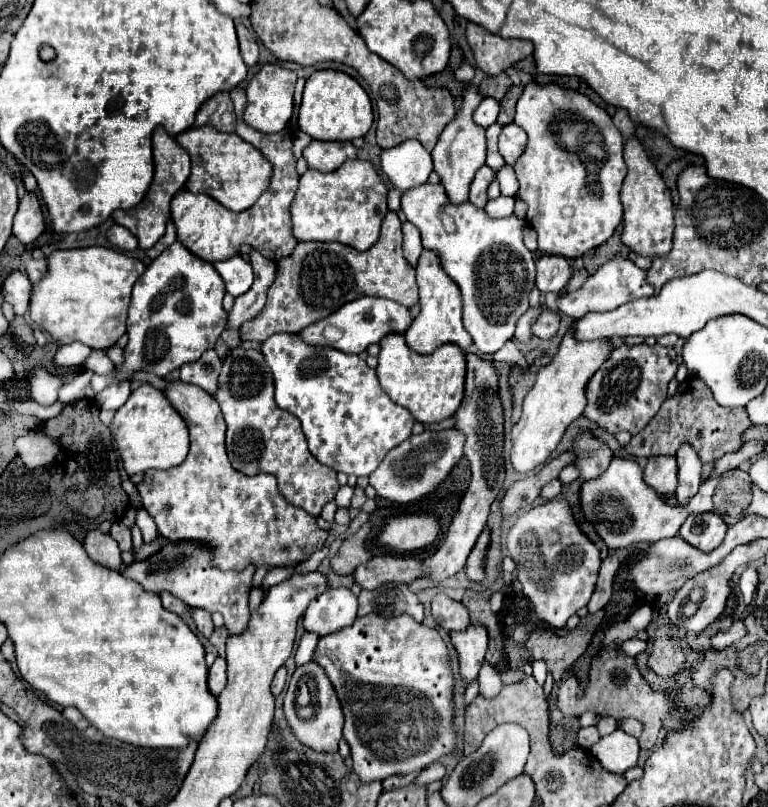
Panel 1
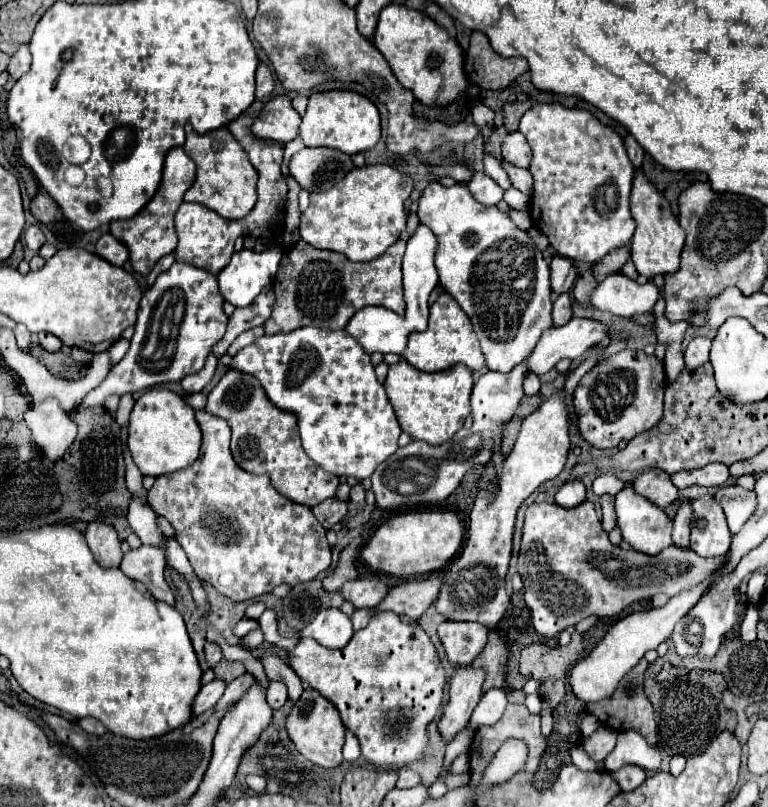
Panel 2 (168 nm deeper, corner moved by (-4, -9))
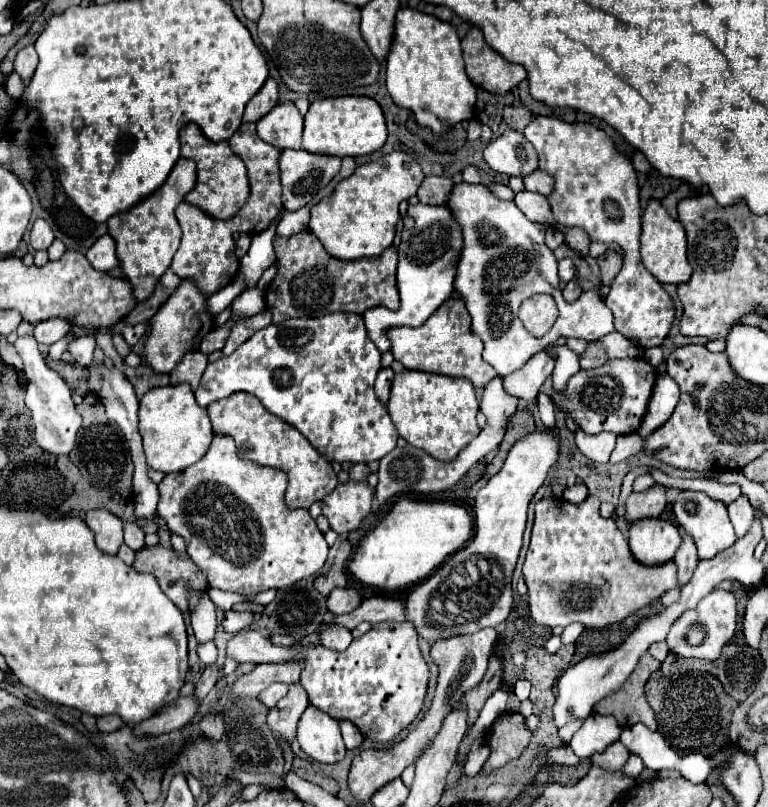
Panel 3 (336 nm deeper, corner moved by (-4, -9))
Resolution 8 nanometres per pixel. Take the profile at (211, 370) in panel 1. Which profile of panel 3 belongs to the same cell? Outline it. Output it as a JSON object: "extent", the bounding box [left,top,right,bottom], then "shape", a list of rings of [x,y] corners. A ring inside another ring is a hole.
{"extent":[169,350,207,390],"shape":[[[193,350],[193,352],[187,352],[179,366],[175,366],[175,370],[169,372],[169,380],[171,384],[179,384],[179,382],[189,382],[191,388],[195,390],[199,386],[199,380],[205,372],[205,366],[207,366],[207,356],[199,350]]]}

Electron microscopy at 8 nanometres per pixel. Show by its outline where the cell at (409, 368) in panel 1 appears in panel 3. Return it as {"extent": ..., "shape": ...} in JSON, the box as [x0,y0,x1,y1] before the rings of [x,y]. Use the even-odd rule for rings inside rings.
{"extent":[387,370,481,462],"shape":[[[403,370],[393,380],[387,410],[401,438],[405,438],[411,446],[425,450],[427,454],[433,454],[435,460],[443,462],[455,460],[459,452],[481,430],[475,420],[479,412],[479,402],[473,384],[467,378]]]}

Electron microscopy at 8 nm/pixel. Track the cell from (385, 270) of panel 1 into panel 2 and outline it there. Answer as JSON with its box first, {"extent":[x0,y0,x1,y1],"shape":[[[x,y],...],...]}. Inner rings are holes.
{"extent":[263,238,405,334],"shape":[[[399,238],[385,254],[371,262],[353,264],[339,252],[313,250],[307,242],[299,240],[291,246],[279,264],[273,278],[273,292],[277,296],[271,318],[263,324],[265,334],[287,334],[303,326],[315,326],[321,330],[341,330],[349,318],[363,306],[383,306],[397,314],[405,314],[403,282],[401,282],[401,258],[405,242]]]}

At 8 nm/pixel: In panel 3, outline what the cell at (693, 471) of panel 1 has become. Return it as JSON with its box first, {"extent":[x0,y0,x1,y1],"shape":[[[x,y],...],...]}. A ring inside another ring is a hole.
{"extent":[673,532,699,586],"shape":[[[681,532],[681,536],[683,536],[683,544],[679,546],[673,562],[677,566],[677,582],[679,582],[679,586],[685,586],[691,580],[691,574],[695,572],[695,566],[699,564],[699,558],[697,558],[695,544],[687,536],[687,532]]]}

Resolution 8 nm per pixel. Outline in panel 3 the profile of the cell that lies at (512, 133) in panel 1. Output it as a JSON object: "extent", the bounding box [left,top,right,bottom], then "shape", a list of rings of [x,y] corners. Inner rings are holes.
{"extent":[483,130,537,178],"shape":[[[507,130],[491,140],[483,150],[483,158],[493,172],[509,176],[525,178],[537,170],[535,148],[527,142],[523,132],[517,130]]]}

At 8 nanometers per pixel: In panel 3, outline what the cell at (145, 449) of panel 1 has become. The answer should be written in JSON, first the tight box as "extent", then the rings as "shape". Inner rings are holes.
{"extent":[139,384,213,474],"shape":[[[177,384],[165,388],[151,388],[141,398],[139,408],[139,432],[143,436],[143,448],[147,456],[147,464],[153,470],[161,470],[165,474],[179,472],[195,462],[199,462],[209,444],[213,440],[211,420],[205,408],[195,402],[195,394],[191,386]]]}

